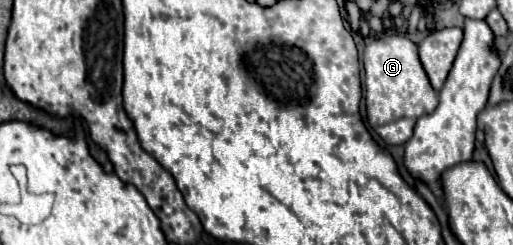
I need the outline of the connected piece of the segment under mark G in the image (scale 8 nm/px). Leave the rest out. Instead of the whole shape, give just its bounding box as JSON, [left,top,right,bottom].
[363,36,437,144]

